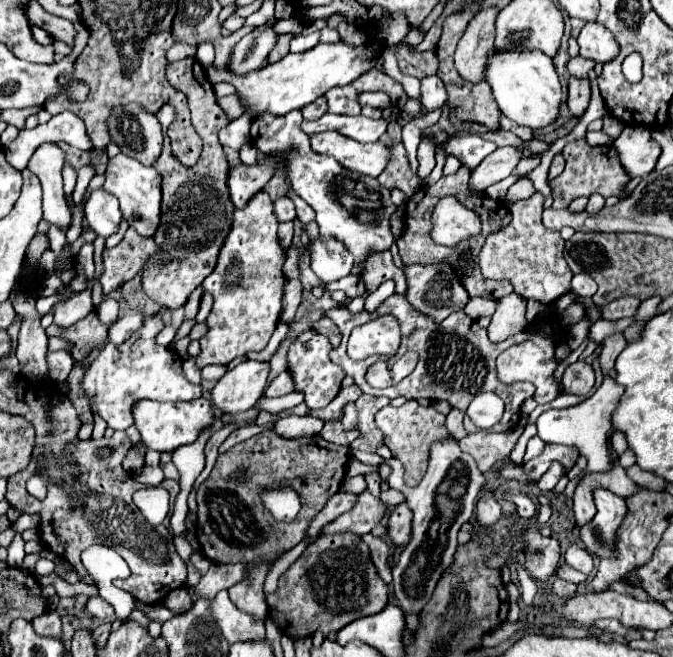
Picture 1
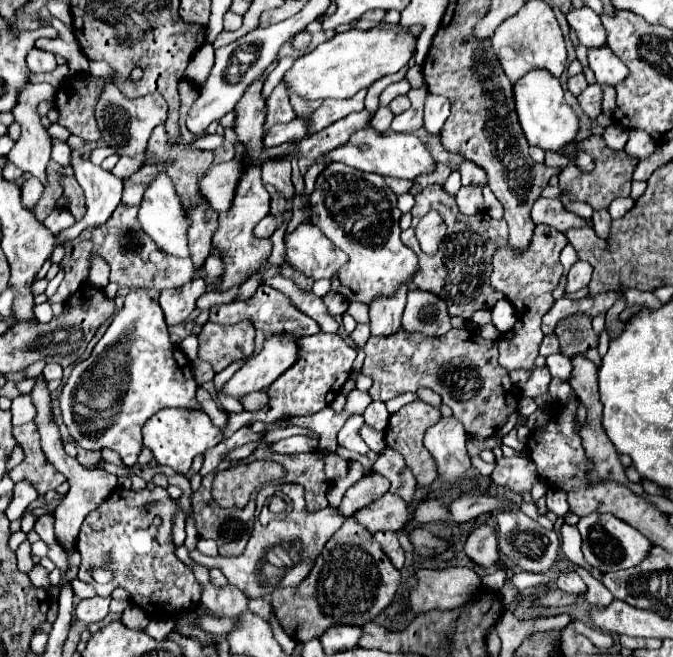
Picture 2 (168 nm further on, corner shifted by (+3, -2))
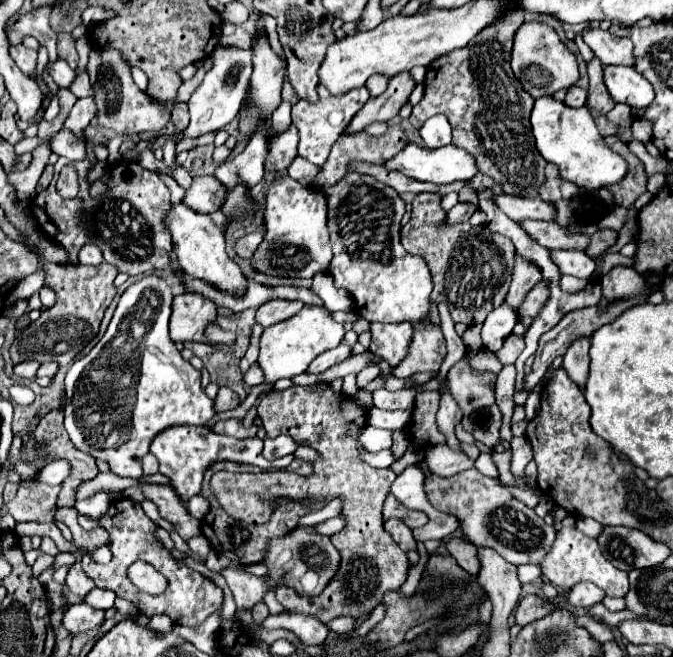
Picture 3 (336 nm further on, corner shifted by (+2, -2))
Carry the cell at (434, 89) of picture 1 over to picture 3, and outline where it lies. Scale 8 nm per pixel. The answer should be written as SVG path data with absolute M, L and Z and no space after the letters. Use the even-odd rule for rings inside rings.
M434 115L426 119L422 127L418 129L418 133L428 149L438 149L438 147L452 143L452 129L444 115Z

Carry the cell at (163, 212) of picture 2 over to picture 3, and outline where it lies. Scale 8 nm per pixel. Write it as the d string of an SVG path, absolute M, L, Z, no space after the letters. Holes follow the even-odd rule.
M178 203L178 205L170 207L166 223L170 229L172 241L176 243L176 253L178 253L180 265L190 277L206 281L210 287L232 293L234 297L244 295L244 291L248 287L246 277L242 275L240 267L228 257L226 249L224 249L224 233L216 227L216 223L208 215L188 211L188 207Z

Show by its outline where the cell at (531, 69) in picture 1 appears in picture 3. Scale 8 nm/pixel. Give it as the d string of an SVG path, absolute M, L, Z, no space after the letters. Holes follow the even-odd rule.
M552 97L536 99L532 109L532 131L536 137L536 147L540 155L548 161L558 165L564 179L586 187L586 189L602 189L608 185L620 183L628 173L628 163L622 155L614 153L610 147L606 147L604 137L600 135L588 107L570 109L564 107L564 103L554 101Z

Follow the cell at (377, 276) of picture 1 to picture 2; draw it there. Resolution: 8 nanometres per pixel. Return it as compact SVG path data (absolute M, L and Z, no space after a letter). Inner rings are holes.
M401 283L391 297L381 295L379 299L371 301L371 335L391 335L391 331L397 331L401 327L401 313L405 309L407 289L407 283Z

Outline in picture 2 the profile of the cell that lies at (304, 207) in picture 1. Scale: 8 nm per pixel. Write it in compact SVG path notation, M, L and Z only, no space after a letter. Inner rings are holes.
M269 161L263 165L263 183L273 185L287 201L295 199L295 187L291 183L291 161Z

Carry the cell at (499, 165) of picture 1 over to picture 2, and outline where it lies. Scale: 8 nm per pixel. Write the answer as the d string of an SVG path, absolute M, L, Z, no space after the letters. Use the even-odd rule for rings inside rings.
M467 185L461 187L457 193L459 211L465 215L475 215L475 211L483 211L483 187L481 185Z

